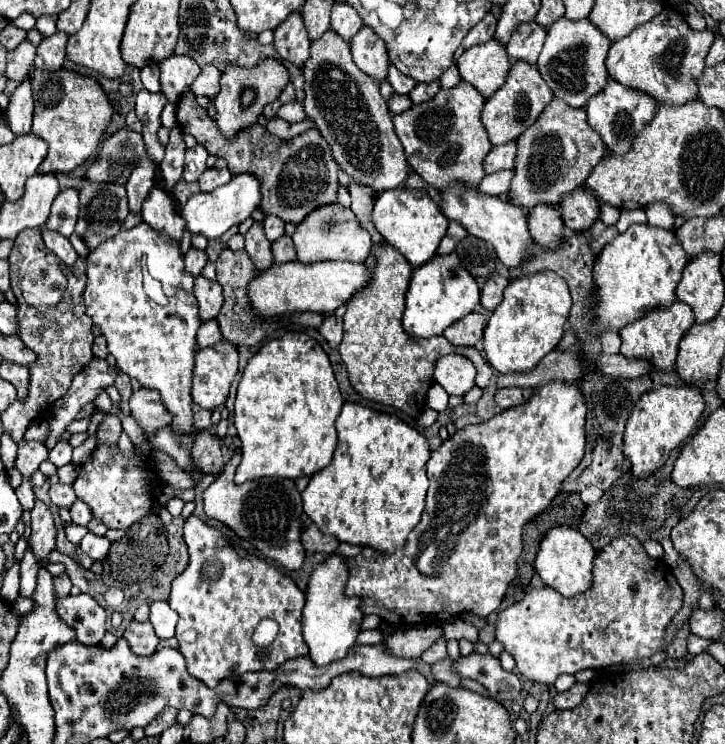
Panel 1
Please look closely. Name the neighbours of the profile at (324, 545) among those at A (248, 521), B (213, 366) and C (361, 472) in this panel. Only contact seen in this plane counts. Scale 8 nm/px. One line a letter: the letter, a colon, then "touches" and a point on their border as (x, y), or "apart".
A: touches (302, 542)
B: apart
C: touches (326, 533)

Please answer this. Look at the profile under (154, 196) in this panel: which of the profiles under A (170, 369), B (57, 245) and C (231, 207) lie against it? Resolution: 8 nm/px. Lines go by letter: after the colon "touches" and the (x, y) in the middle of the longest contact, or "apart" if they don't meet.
A: touches (160, 231)
B: apart
C: touches (182, 218)

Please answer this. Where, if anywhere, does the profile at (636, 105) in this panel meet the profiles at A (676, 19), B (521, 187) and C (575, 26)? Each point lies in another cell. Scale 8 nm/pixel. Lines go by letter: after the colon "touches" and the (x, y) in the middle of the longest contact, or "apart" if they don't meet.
A: touches (636, 89)
B: touches (595, 130)
C: touches (596, 92)

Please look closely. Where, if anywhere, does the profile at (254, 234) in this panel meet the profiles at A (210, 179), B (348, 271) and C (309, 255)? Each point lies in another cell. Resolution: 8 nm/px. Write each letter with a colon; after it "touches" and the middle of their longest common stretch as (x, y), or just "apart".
A: apart
B: touches (266, 268)
C: apart

